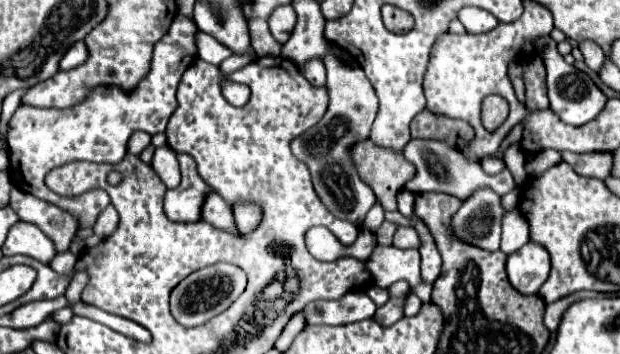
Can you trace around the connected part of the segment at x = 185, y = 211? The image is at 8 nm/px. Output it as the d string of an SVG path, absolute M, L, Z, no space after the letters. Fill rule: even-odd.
M177 154L181 171L181 184L165 192L165 214L173 222L197 222L201 204L209 186L197 174L197 164L189 154Z

